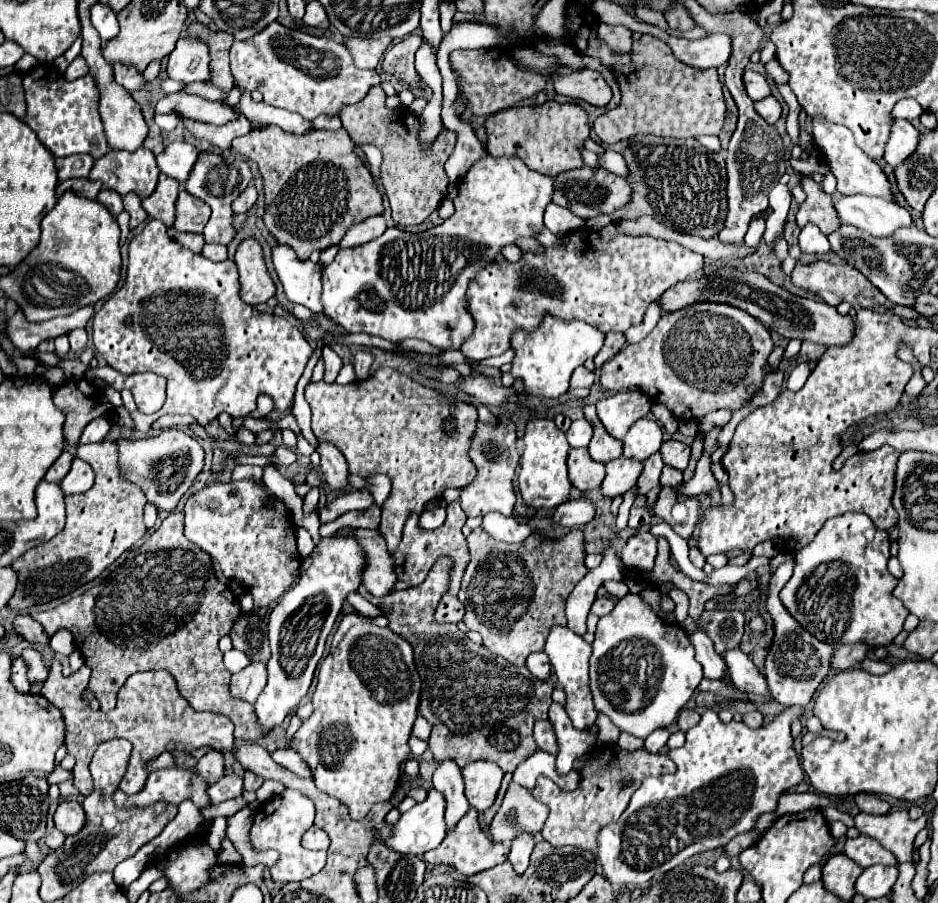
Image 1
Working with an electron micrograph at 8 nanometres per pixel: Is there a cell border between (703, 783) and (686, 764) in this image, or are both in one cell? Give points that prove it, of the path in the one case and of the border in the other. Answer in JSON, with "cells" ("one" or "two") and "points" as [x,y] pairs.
{"cells":"one","points":[[699,774]]}

